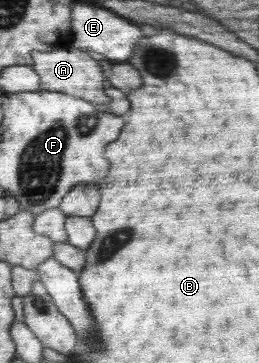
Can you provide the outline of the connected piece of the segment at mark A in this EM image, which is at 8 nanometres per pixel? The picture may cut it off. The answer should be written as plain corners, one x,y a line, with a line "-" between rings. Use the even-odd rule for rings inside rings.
71,45
68,48
50,52
34,52
32,57
33,65
31,67
34,72
38,73
40,90
74,95
74,98
86,99
95,105
110,102
110,97
104,94
102,68
98,66
98,61
93,59
86,51

